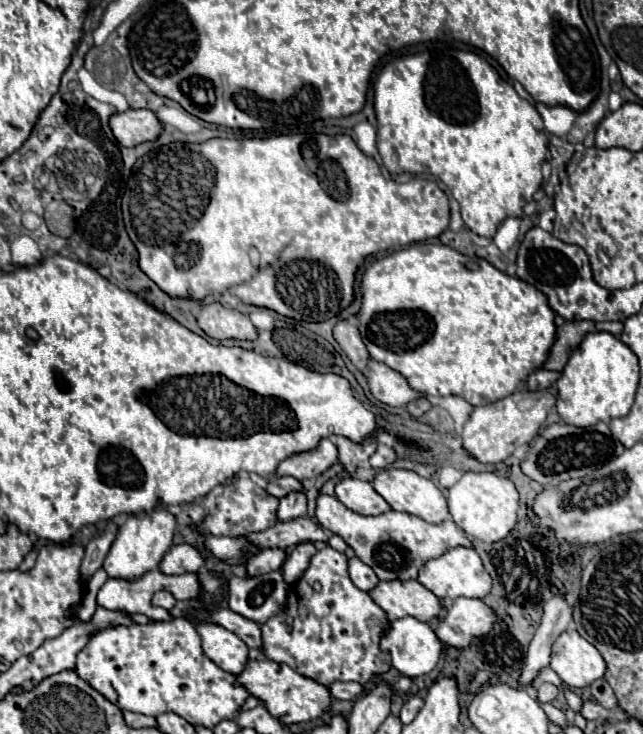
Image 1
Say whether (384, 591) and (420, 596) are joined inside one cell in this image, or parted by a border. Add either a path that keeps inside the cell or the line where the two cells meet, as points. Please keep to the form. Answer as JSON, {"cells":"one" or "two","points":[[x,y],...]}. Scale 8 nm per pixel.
{"cells":"one","points":[[402,596]]}

